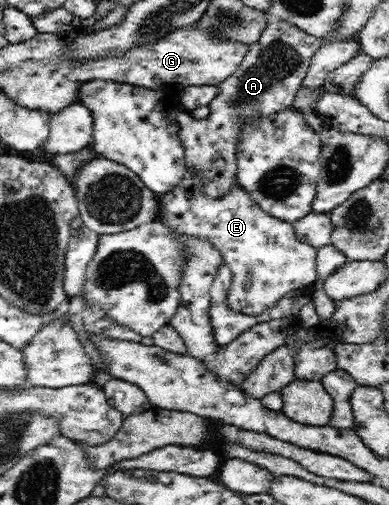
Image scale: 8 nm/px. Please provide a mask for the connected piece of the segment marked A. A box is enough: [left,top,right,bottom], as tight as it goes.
[173,16,322,196]

